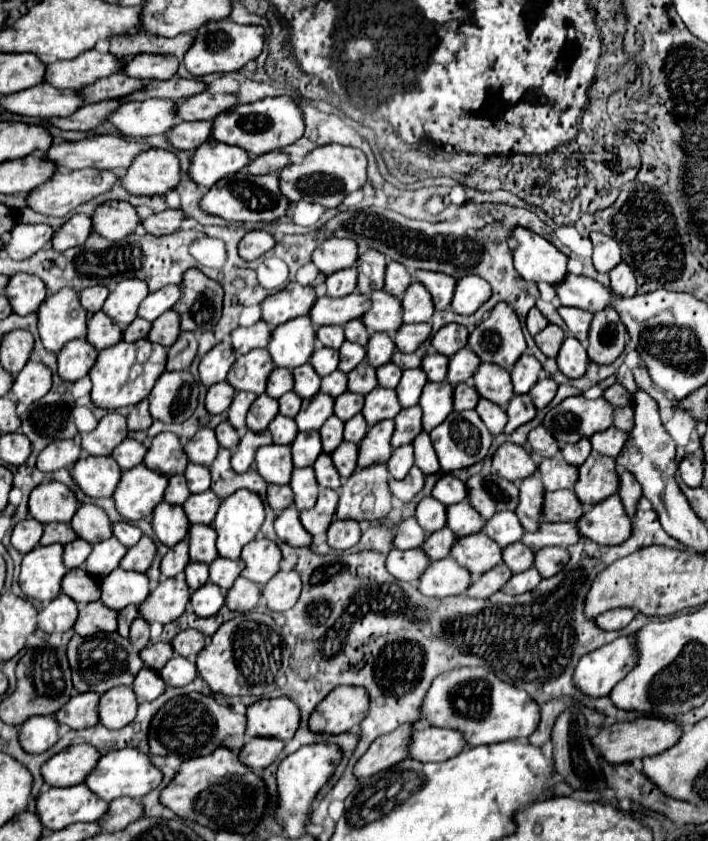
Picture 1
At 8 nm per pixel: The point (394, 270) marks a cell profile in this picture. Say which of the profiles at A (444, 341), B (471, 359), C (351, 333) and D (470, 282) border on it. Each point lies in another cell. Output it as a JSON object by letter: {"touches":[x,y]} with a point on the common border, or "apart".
{"A":"apart","B":"apart","C":"apart","D":"apart"}

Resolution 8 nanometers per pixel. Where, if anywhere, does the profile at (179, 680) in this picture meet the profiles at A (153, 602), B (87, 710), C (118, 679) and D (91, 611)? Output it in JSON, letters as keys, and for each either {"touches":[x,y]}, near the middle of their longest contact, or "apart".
{"A":"apart","B":"apart","C":"apart","D":"apart"}

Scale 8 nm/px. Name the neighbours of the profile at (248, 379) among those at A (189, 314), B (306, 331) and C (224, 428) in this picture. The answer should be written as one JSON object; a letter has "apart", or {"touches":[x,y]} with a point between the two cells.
{"A":"apart","B":{"touches":[269,356]},"C":"apart"}

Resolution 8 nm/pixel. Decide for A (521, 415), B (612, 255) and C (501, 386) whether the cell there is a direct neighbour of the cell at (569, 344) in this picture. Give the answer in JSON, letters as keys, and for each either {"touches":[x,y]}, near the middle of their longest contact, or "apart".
{"A":"apart","B":"apart","C":"apart"}

